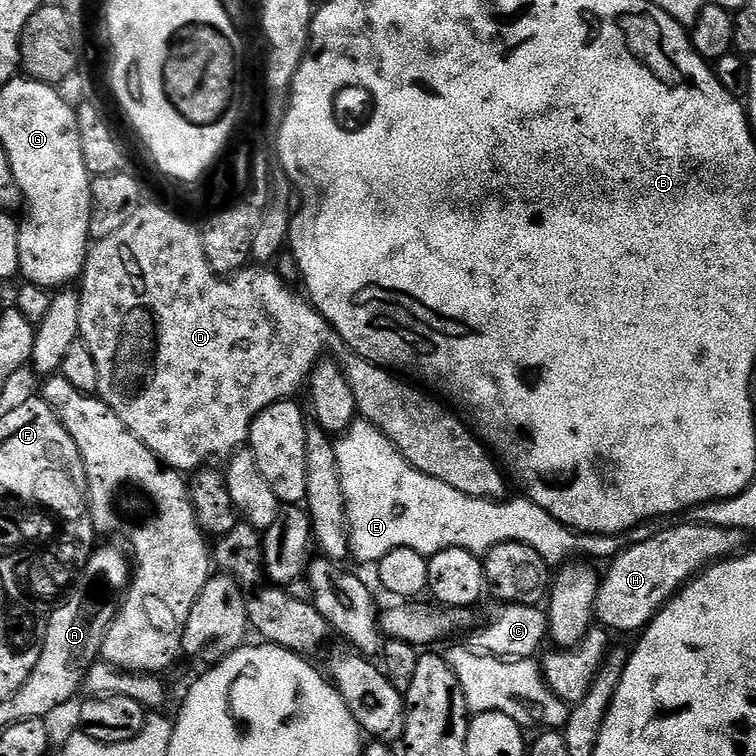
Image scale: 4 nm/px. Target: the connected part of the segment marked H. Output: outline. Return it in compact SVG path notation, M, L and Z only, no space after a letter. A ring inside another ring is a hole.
M685 522L673 528L661 527L654 538L638 542L638 546L630 546L630 550L622 550L622 554L607 565L608 573L603 573L596 599L595 623L612 634L639 633L693 576L699 576L719 560L741 555L746 548L744 540L746 533L742 530L722 526Z

